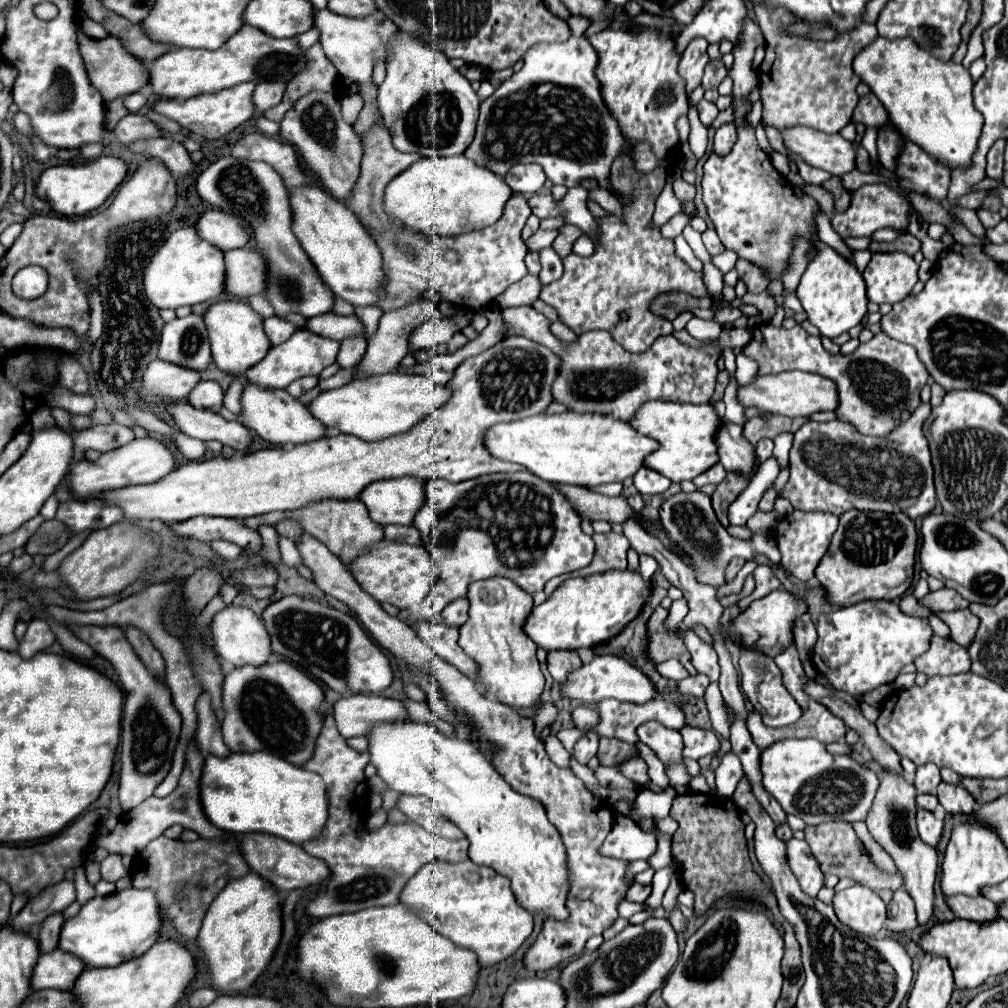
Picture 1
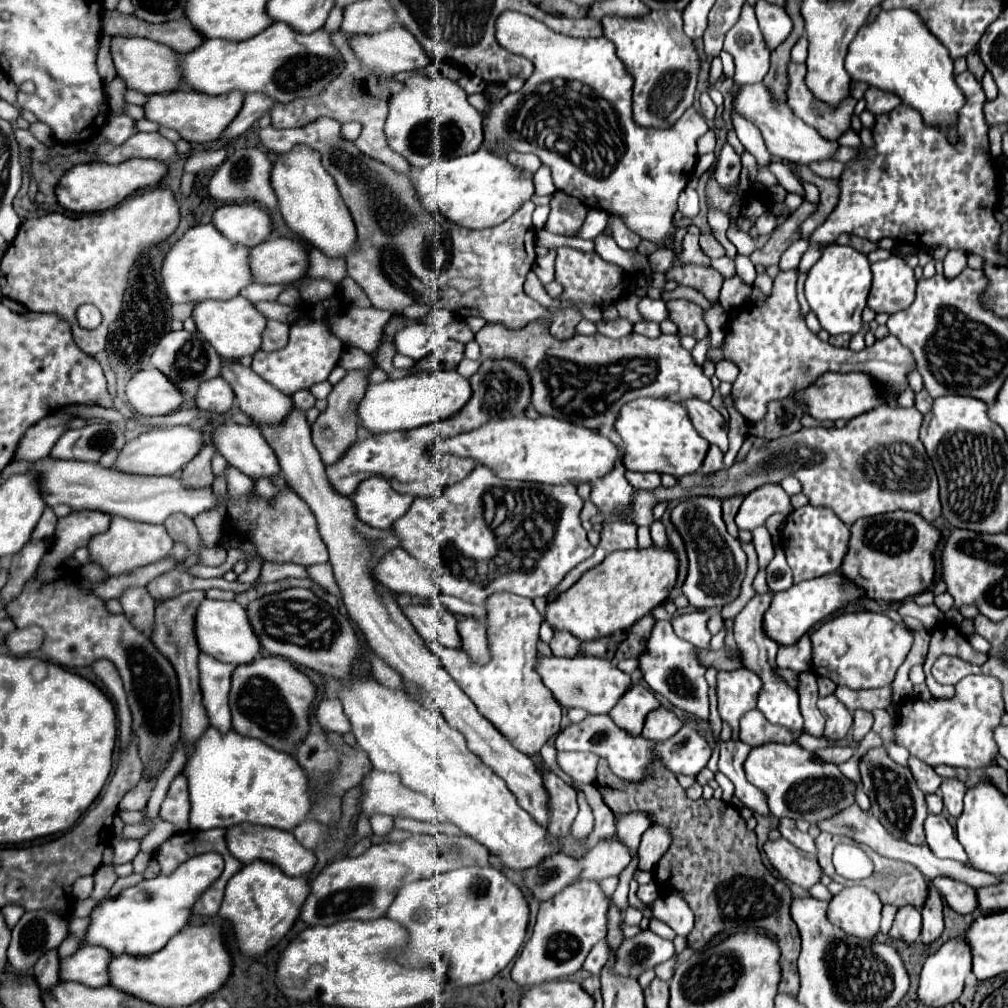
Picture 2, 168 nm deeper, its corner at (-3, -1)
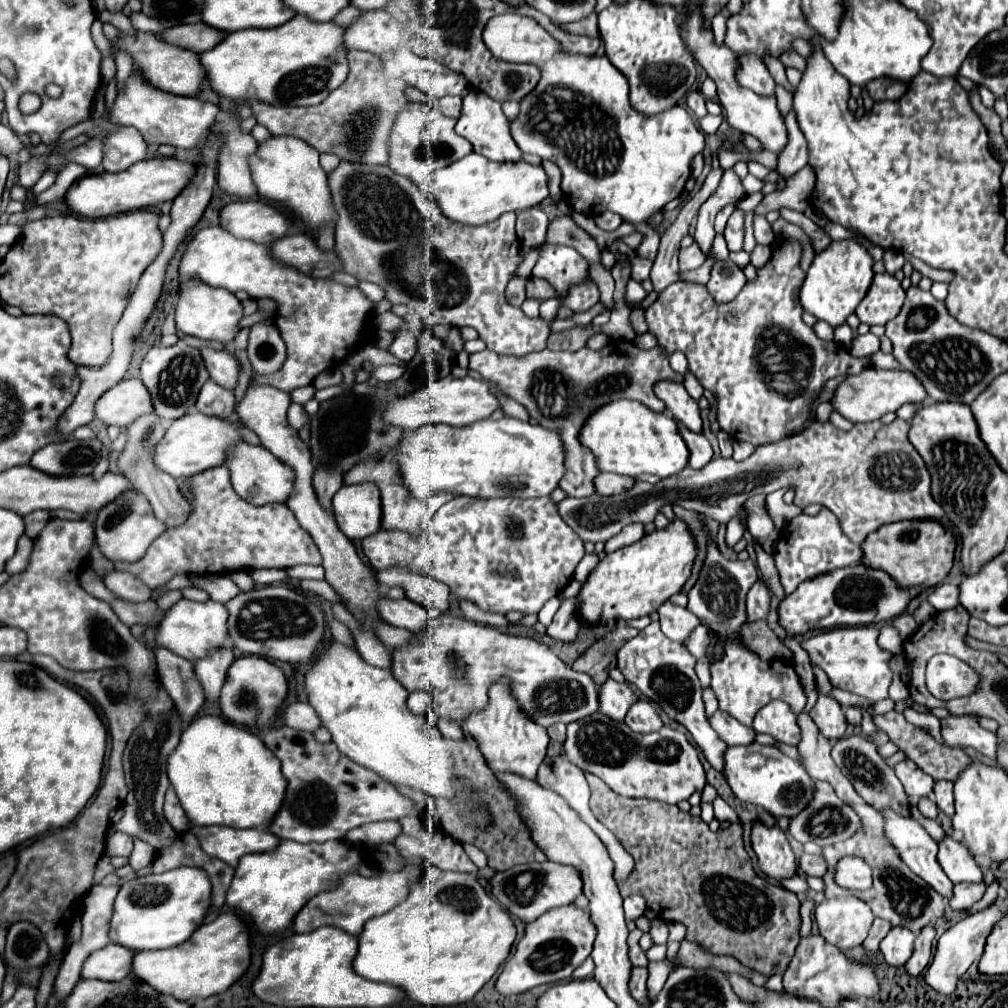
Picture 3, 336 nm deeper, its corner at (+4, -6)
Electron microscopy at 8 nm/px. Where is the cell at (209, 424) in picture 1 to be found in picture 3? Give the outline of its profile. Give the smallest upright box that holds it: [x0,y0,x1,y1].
[225,442,293,504]

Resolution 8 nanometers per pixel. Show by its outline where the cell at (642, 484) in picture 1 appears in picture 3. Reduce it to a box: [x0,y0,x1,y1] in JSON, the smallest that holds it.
[595,472,635,496]

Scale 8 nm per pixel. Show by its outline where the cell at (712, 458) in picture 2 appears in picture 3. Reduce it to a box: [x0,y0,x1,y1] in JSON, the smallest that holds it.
[679,424,713,470]

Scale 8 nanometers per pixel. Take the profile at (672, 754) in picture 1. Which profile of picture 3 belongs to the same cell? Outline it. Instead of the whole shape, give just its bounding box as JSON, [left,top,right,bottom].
[625,700,663,734]

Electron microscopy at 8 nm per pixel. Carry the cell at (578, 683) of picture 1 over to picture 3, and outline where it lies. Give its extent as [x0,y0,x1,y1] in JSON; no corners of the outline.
[391,614,599,728]

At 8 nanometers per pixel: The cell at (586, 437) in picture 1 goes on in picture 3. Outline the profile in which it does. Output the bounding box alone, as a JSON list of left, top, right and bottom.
[395,418,567,498]

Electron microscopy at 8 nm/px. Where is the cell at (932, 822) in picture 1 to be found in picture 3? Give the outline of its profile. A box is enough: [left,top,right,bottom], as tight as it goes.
[937,834,983,884]

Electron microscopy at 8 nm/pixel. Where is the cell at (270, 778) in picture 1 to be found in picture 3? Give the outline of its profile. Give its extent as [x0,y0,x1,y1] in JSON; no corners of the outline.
[167,718,287,828]

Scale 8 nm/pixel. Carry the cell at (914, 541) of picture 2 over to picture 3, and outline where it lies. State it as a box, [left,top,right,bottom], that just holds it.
[861,520,955,590]

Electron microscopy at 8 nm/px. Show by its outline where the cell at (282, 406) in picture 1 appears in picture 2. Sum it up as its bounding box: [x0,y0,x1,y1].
[222,361,292,425]

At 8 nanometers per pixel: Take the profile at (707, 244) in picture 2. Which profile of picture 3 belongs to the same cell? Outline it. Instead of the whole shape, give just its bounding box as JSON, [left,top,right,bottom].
[679,242,705,270]

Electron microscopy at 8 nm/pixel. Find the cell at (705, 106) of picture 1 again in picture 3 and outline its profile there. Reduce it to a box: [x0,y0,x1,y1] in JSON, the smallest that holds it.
[687,92,707,120]

